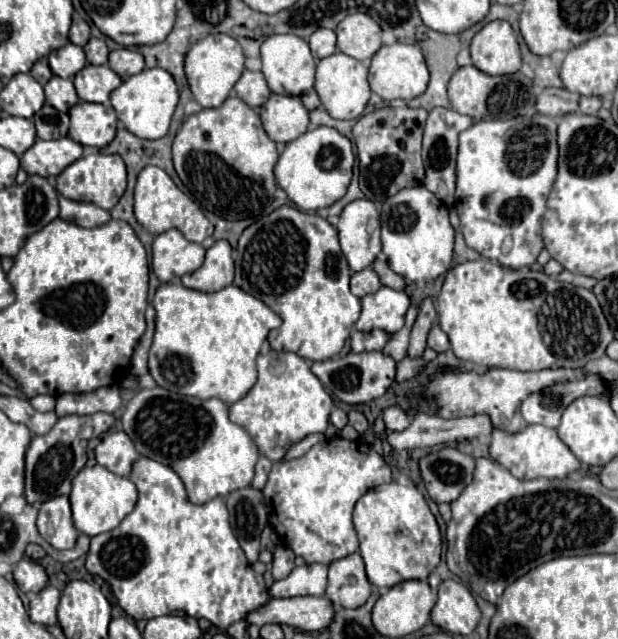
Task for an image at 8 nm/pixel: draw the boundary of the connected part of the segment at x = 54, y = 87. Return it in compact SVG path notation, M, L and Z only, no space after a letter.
M52 76L50 82L44 86L46 92L46 104L54 106L60 112L68 112L72 106L78 104L78 94L70 78Z

